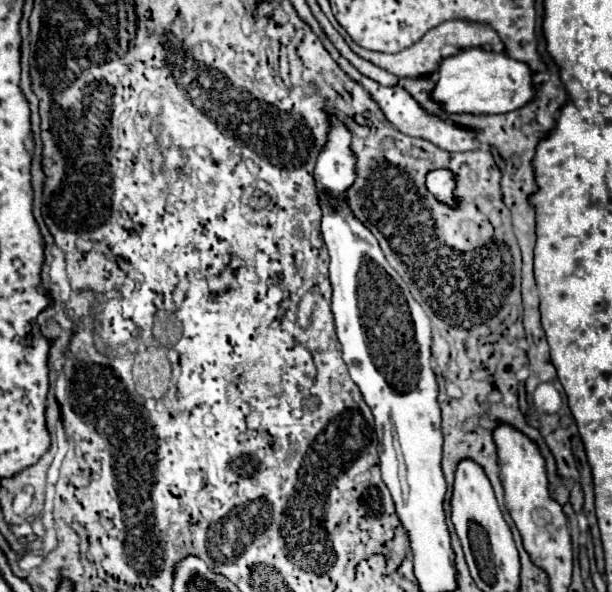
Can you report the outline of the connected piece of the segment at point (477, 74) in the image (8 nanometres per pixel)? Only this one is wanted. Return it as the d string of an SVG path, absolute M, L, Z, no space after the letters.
M467 48L457 56L445 58L439 66L439 74L439 82L431 96L447 112L501 114L527 106L537 94L537 88L533 84L533 72L529 72L529 66L513 60L505 52Z

